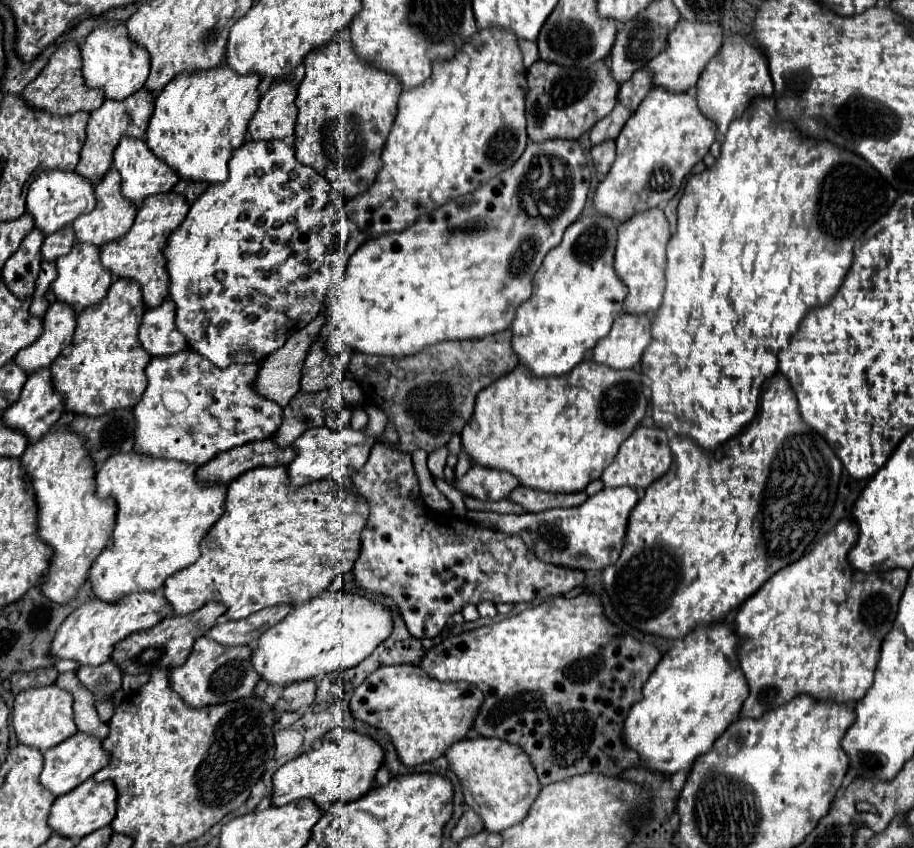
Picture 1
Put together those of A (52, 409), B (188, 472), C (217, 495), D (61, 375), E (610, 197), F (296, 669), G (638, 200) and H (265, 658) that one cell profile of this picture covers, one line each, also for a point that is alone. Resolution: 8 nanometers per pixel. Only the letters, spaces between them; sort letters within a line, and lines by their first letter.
A
B C
D
E G
F H

